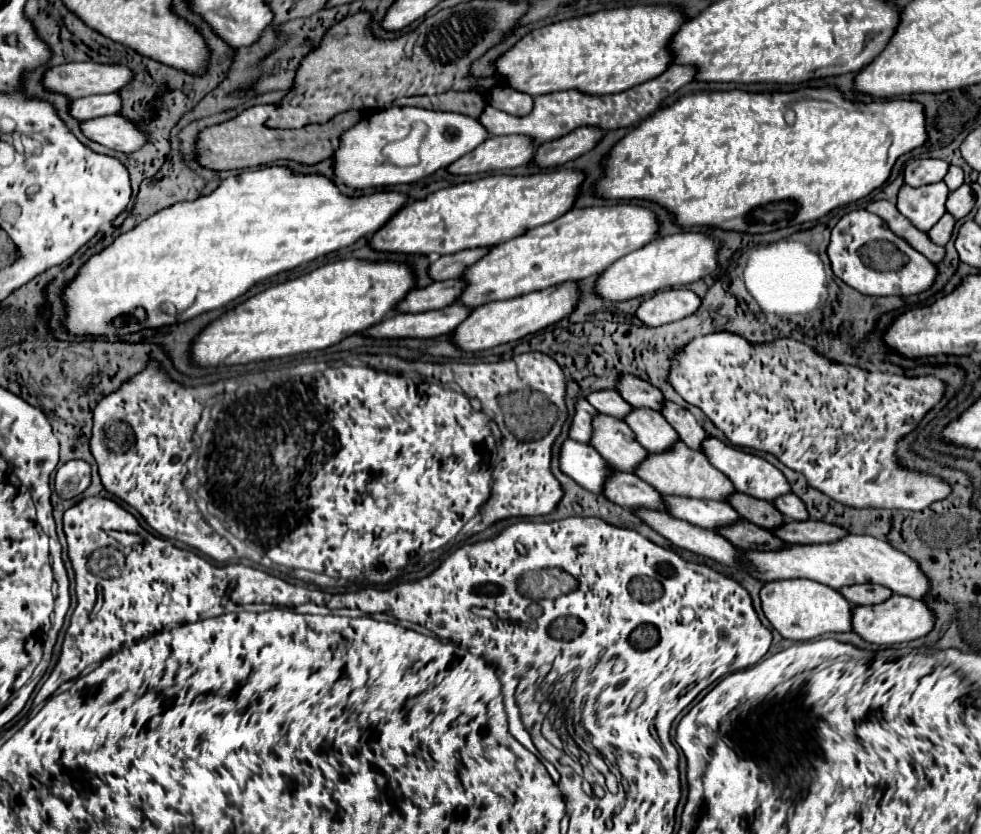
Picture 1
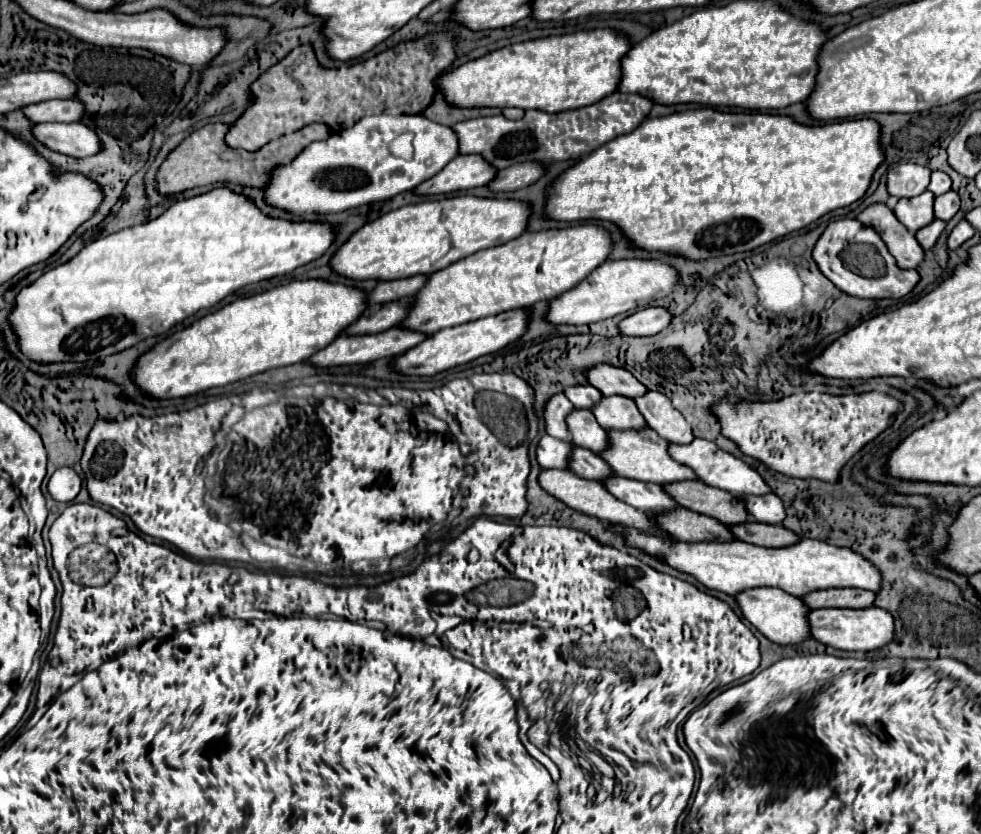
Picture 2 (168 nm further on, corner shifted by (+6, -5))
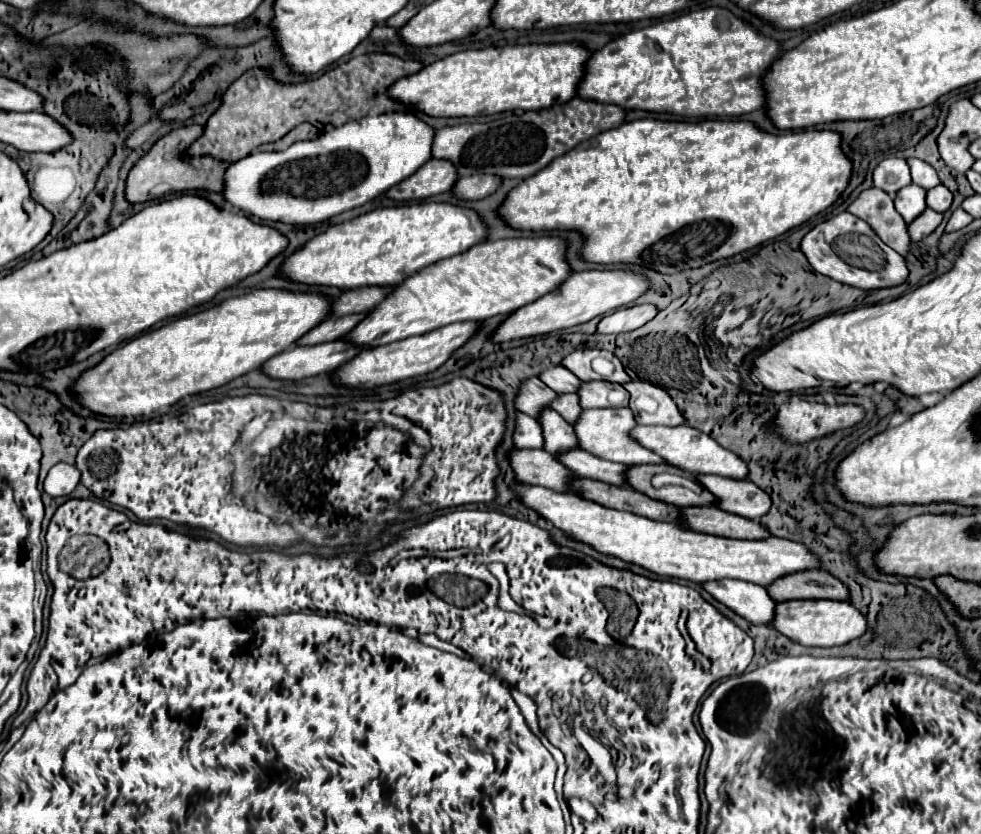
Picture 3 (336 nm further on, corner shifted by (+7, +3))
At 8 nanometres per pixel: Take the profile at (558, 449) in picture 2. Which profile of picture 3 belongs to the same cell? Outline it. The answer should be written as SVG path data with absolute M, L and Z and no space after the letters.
M515 412L513 444L517 448L543 448L543 432L539 422L523 412Z

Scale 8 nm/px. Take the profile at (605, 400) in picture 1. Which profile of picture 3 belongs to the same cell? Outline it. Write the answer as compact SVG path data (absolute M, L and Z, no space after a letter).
M551 366L547 370L543 370L539 374L539 380L549 386L551 390L555 390L557 394L565 394L565 392L577 392L581 380L569 372L565 366Z

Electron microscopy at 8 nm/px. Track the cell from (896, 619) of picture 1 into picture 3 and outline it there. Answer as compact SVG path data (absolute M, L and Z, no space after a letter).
M787 600L787 602L777 602L771 626L801 646L841 646L847 644L849 640L859 638L865 632L867 622L863 614L855 610L849 602Z

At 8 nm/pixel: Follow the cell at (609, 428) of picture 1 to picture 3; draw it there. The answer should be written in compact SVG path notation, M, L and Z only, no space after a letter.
M559 394L551 402L551 408L555 412L559 412L569 424L573 424L581 414L581 406L579 406L579 396L577 394Z

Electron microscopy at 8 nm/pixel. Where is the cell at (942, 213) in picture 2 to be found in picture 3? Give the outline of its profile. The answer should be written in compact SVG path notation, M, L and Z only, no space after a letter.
M939 184L927 192L927 206L935 212L945 212L951 206L951 200L953 200L953 194L943 184Z

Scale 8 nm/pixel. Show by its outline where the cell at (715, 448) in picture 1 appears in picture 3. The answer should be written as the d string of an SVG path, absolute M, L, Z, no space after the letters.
M687 424L677 426L677 428L669 428L669 426L635 426L635 430L631 430L631 436L643 448L659 454L667 464L677 466L683 472L717 474L717 476L727 476L727 478L735 478L735 480L747 476L747 466L739 456L735 456L733 452L721 448L711 436L703 434L701 430L691 428Z

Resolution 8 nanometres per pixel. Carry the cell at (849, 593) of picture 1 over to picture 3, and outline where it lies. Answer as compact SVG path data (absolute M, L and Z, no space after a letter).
M803 570L803 574L787 574L787 578L777 578L771 586L765 586L767 594L777 602L785 600L845 600L849 590L843 582L833 578L823 570Z

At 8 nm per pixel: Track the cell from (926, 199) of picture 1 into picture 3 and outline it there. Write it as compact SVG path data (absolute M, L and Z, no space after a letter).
M911 184L911 186L905 186L903 190L897 190L895 194L895 208L897 212L903 216L903 220L909 224L913 222L913 218L917 218L925 208L925 190Z

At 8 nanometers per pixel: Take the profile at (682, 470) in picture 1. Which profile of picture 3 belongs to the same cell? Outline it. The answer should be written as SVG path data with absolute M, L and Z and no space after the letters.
M601 408L601 410L583 410L577 422L573 424L575 436L579 438L579 448L591 452L593 456L599 456L601 460L609 462L621 462L625 466L639 466L639 464L663 464L663 458L659 458L655 452L645 450L639 446L631 436L629 430L635 428L637 422L633 418L633 412L629 408Z

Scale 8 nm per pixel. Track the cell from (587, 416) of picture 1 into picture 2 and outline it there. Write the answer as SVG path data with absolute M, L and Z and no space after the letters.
M564 394L552 396L552 400L546 404L546 412L544 412L546 432L548 432L552 438L570 440L568 426L566 426L566 416L568 416L572 410L574 410L574 406L572 406L572 402L570 402Z

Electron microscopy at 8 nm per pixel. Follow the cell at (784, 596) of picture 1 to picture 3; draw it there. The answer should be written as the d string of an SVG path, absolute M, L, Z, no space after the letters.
M719 580L701 584L717 602L725 604L729 610L737 612L751 624L769 624L773 618L775 600L769 598L767 590L759 584L743 580Z

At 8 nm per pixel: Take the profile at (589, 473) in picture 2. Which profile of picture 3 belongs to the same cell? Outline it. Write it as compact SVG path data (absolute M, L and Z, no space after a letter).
M543 408L537 420L541 422L541 430L543 430L543 438L545 438L543 448L549 454L559 454L559 452L565 452L565 450L577 446L577 436L573 432L573 426L569 422L565 422L555 410Z

